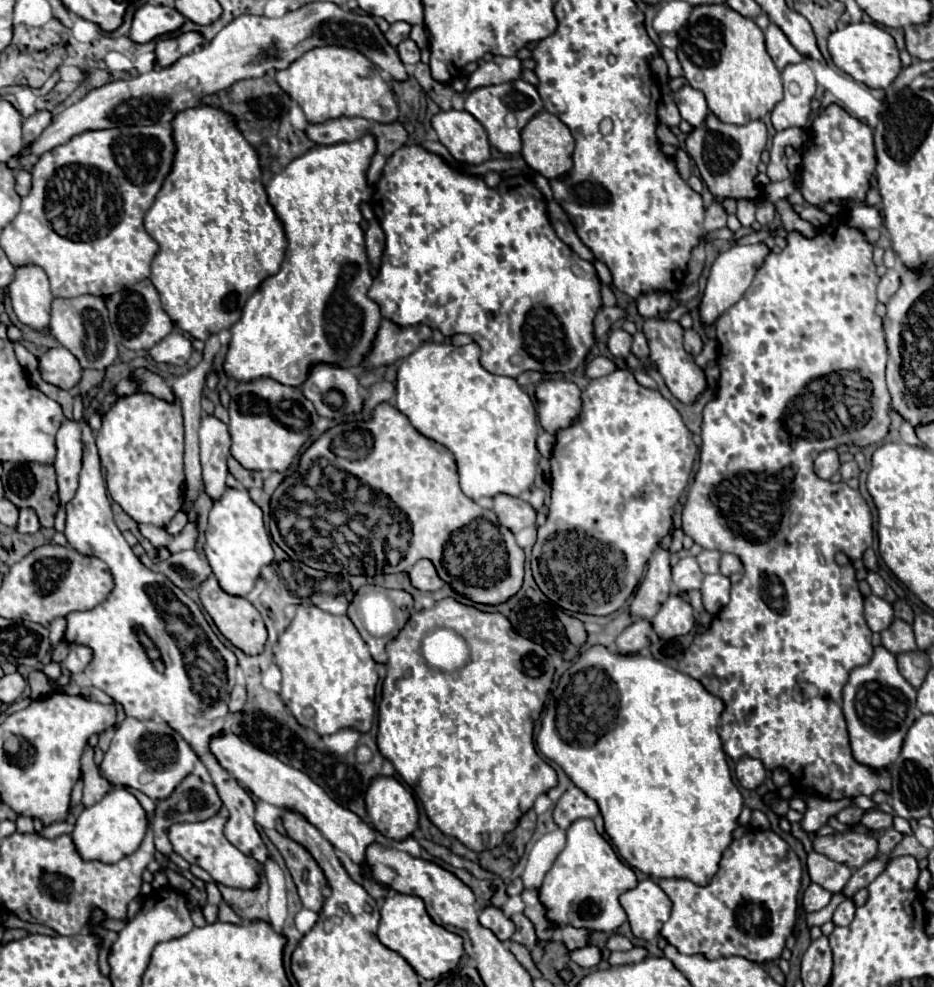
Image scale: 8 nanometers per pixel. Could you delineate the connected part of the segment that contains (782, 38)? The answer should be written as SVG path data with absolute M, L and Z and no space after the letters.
M771 24L765 30L765 40L767 40L767 52L779 70L785 70L785 66L797 64L803 60L797 48L789 42L789 38L775 24Z

